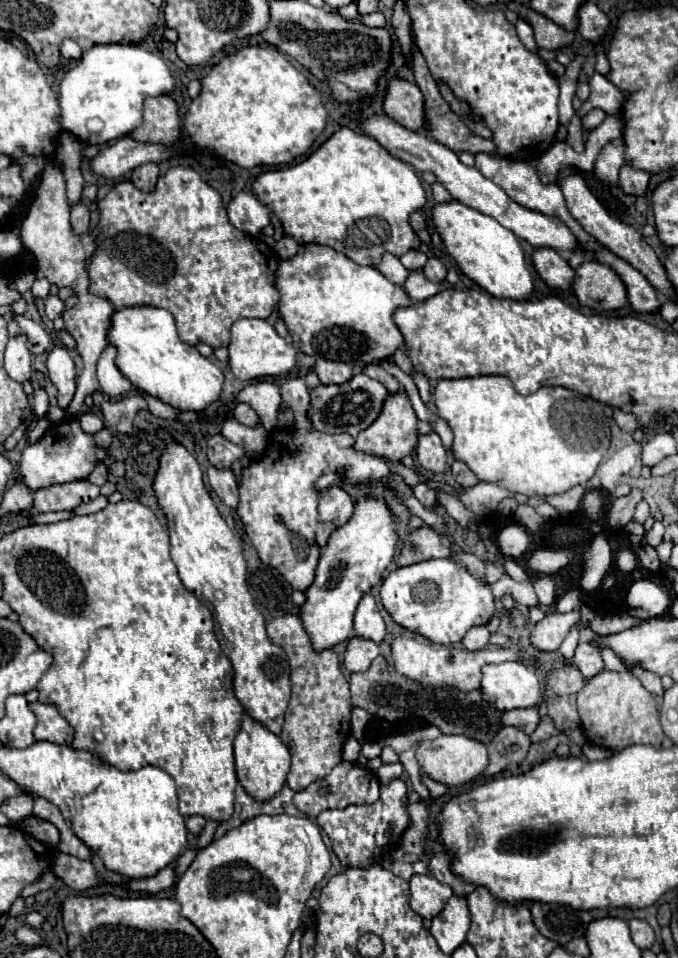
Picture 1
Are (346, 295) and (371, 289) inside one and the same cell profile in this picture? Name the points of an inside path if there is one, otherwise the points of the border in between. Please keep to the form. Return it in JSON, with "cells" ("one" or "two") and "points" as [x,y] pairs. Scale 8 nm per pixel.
{"cells":"one","points":[[360,295]]}

